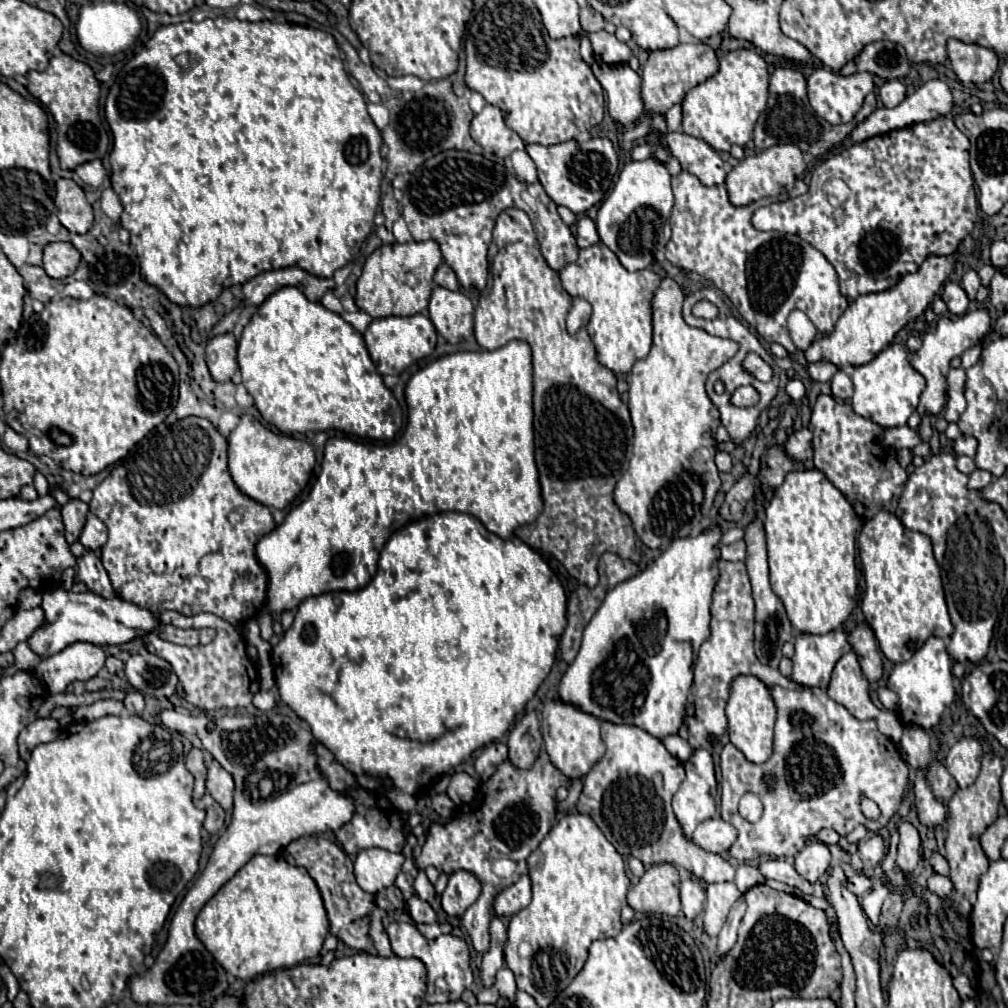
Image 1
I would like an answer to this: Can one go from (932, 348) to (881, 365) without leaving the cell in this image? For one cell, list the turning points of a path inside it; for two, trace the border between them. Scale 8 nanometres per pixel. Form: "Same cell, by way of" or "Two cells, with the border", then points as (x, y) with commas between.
Two cells, with the border (911, 353), (910, 364), (926, 379), (926, 389), (922, 392), (922, 394), (920, 394), (919, 404), (916, 406), (916, 409)

